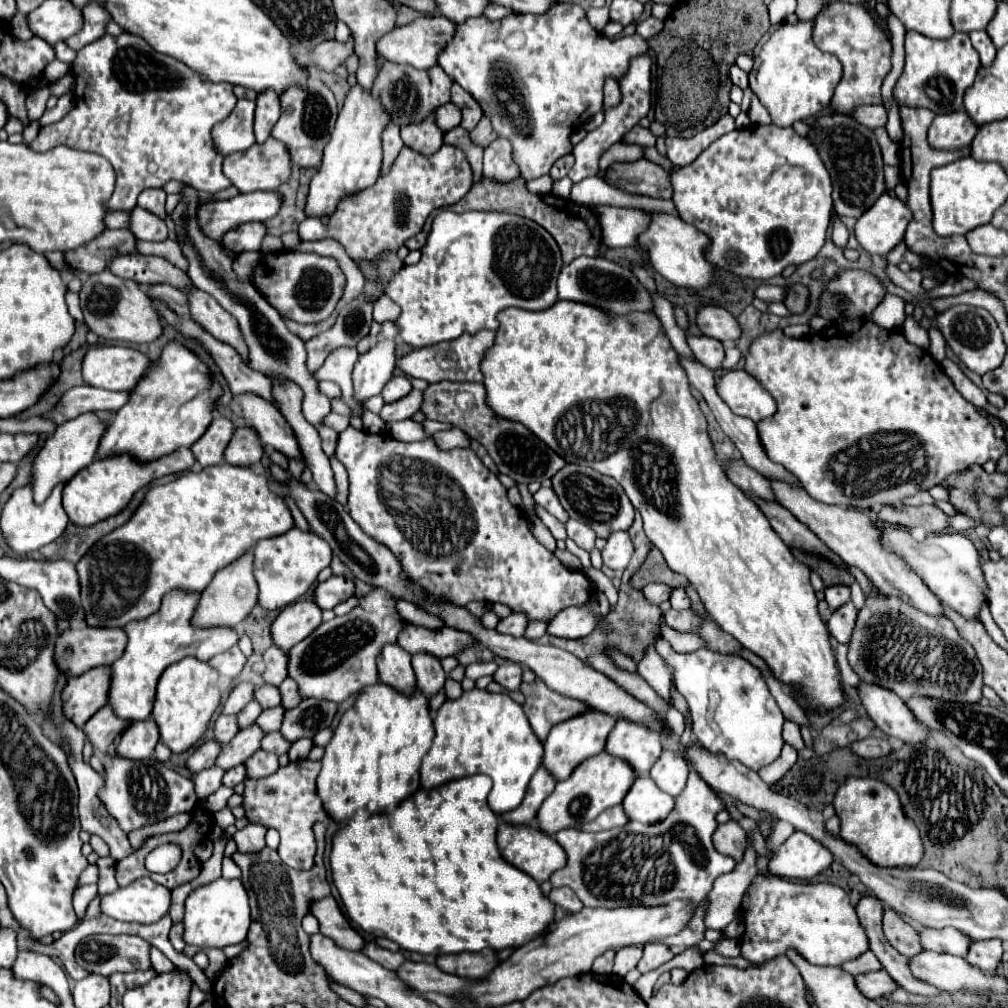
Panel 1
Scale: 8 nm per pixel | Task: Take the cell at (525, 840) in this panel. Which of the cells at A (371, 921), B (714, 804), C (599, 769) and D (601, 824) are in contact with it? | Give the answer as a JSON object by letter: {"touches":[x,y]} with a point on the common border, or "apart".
{"A":{"touches":[509,862]},"B":{"touches":[564,852]},"C":{"touches":[542,831]},"D":"apart"}

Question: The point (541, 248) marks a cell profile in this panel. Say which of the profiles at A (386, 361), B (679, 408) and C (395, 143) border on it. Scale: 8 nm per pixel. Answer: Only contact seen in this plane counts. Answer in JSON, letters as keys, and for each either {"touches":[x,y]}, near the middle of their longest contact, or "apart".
{"A":{"touches":[399,329]},"B":{"touches":[520,308]},"C":"apart"}

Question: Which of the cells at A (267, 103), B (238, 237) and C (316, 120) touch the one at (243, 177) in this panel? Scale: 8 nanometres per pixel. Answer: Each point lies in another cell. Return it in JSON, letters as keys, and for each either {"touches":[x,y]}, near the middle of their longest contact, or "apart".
{"A":{"touches":[264,141]},"B":"apart","C":{"touches":[286,147]}}

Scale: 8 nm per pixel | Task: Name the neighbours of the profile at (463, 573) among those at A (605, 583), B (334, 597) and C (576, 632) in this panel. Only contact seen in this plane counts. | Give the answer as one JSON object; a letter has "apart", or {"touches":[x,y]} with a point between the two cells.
{"A":{"touches":[588,579]},"B":"apart","C":{"touches":[568,607]}}

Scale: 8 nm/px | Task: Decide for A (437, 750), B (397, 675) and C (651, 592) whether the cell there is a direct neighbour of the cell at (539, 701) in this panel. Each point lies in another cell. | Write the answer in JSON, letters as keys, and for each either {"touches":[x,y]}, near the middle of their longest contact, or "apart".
{"A":{"touches":[530,724]},"B":"apart","C":"apart"}

